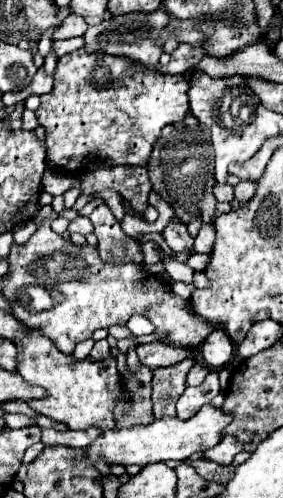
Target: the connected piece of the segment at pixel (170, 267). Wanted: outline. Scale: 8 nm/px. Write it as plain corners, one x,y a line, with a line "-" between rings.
162,254
162,262
164,262
164,268
166,272
172,276
172,280
182,280
182,282
188,282
192,284
192,270
188,264
176,264
168,254

